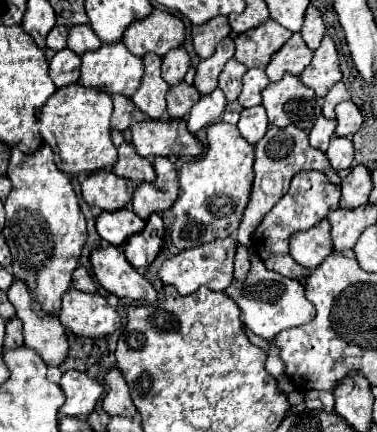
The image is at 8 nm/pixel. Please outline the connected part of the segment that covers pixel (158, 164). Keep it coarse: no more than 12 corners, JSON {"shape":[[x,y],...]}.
{"shape":[[153,158],[155,182],[139,182],[133,212],[147,220],[177,194],[175,164]]}

